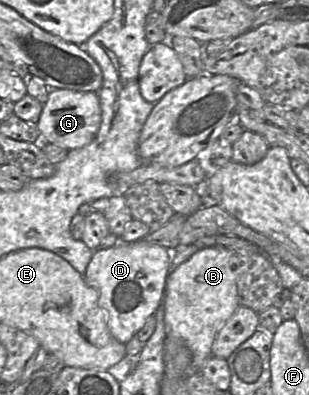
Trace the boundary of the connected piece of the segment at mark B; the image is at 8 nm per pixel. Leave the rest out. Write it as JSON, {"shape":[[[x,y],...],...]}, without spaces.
{"shape":[[[223,246],[206,247],[200,249],[167,276],[162,301],[166,335],[178,335],[187,343],[192,353],[190,374],[201,373],[205,361],[212,356],[211,346],[215,335],[240,306],[236,282],[237,267],[238,254],[234,251]]]}

